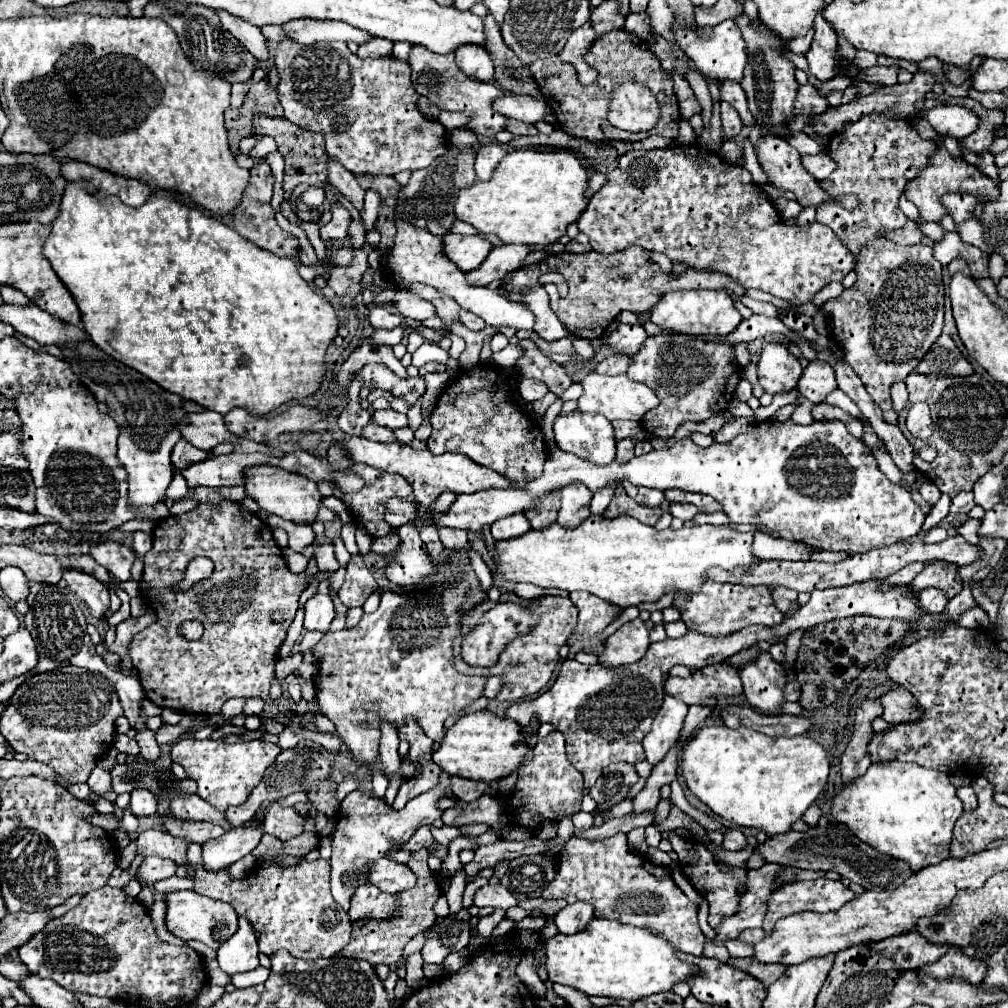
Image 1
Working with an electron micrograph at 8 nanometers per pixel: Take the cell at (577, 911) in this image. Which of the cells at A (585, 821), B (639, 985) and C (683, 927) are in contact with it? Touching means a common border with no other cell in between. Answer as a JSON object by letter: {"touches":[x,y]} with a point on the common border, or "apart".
{"A":"apart","B":{"touches":[578,931]},"C":{"touches":[585,901]}}

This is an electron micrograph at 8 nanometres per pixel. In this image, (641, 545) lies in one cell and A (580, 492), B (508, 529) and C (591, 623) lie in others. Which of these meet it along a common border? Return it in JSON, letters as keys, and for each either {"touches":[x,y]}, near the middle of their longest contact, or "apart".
{"A":{"touches":[575,526]},"B":{"touches":[514,538]},"C":{"touches":[598,596]}}

